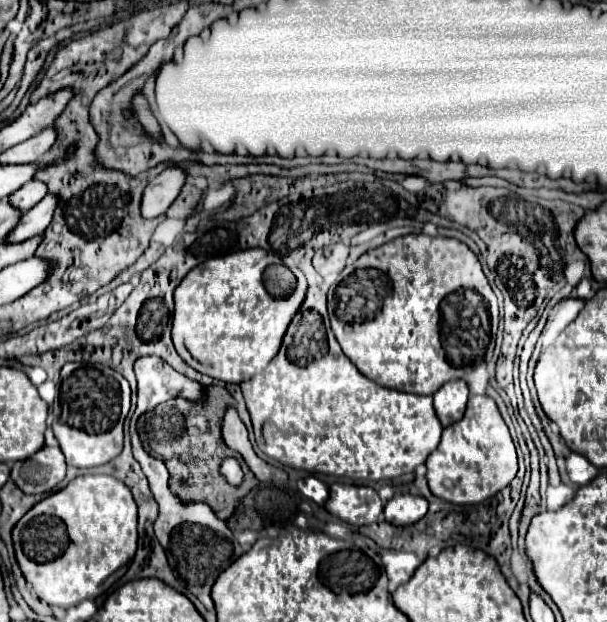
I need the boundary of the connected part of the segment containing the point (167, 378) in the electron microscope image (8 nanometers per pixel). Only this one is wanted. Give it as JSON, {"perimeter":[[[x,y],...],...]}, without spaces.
{"perimeter":[[[145,356],[135,362],[137,376],[137,410],[133,416],[133,424],[137,424],[139,416],[153,410],[157,404],[183,396],[187,400],[203,400],[201,384],[185,378],[175,372],[167,362],[157,356]]]}

